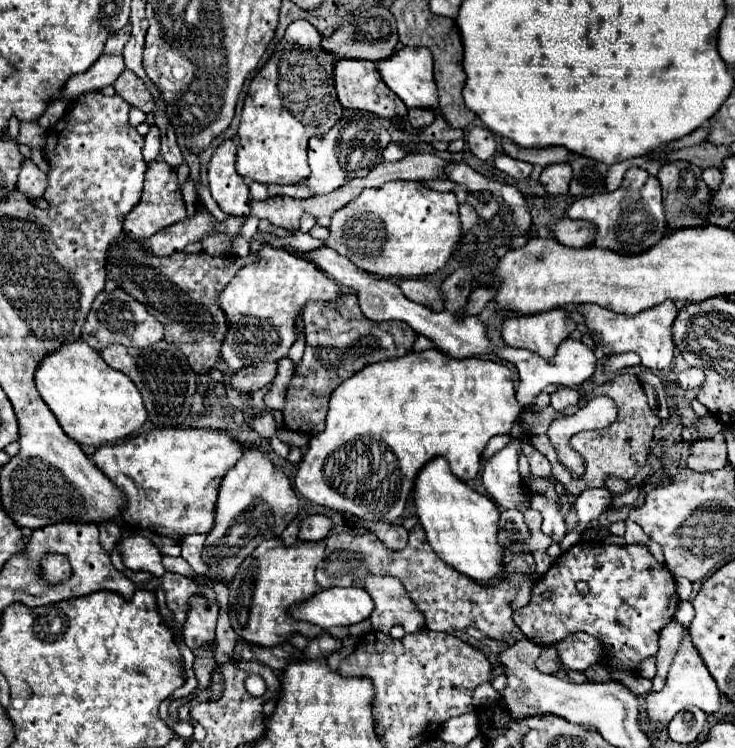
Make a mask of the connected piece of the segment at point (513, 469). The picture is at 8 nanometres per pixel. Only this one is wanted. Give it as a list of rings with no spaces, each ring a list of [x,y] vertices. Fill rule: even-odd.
[[[509,444],[503,450],[495,452],[485,468],[483,468],[483,486],[493,496],[493,500],[503,508],[519,508],[521,512],[529,510],[531,496],[523,496],[523,488],[519,488],[521,476],[517,466],[519,446]]]

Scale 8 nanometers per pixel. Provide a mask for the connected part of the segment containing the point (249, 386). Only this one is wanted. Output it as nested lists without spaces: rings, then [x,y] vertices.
[[[263,362],[263,364],[243,368],[241,372],[233,374],[229,378],[227,386],[251,394],[251,392],[257,392],[257,390],[265,388],[267,384],[271,384],[275,376],[277,376],[277,362]]]

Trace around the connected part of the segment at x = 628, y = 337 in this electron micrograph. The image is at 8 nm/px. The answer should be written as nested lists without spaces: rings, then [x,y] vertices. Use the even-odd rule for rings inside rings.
[[[666,300],[651,310],[643,310],[635,316],[615,313],[595,304],[583,304],[577,307],[577,312],[583,314],[585,326],[595,342],[595,346],[601,346],[607,356],[619,354],[619,352],[637,352],[641,356],[641,364],[647,370],[663,370],[671,364],[675,344],[671,338],[673,322],[677,318],[677,306],[675,302]]]

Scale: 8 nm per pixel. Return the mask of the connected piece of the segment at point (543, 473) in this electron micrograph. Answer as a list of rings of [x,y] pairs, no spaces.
[[[521,440],[521,448],[523,448],[523,454],[529,460],[531,476],[535,476],[535,478],[551,478],[551,464],[549,464],[549,460],[541,452],[537,452],[531,446],[529,440]]]

